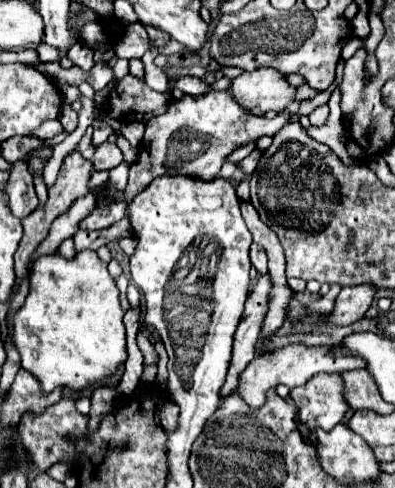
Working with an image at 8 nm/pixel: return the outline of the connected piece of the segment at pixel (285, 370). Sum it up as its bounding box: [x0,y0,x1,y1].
[236,345,366,407]

